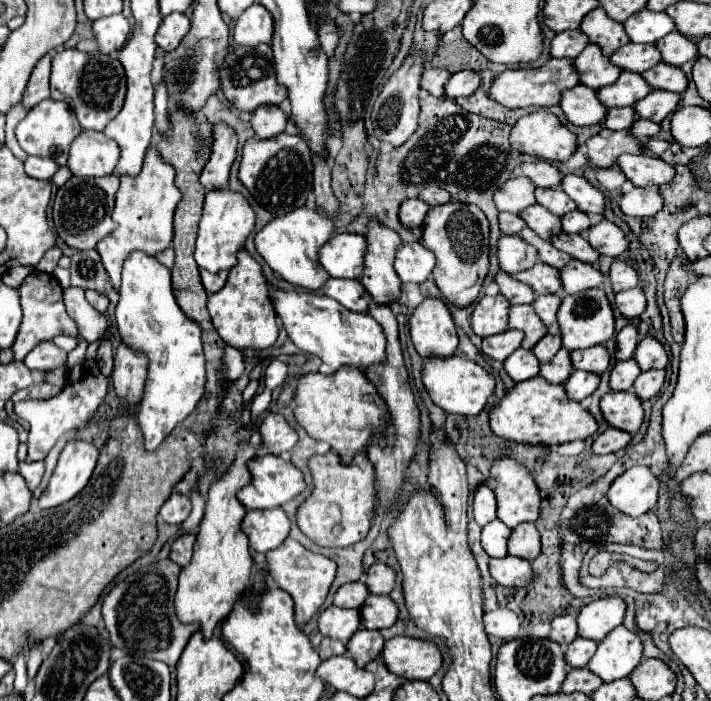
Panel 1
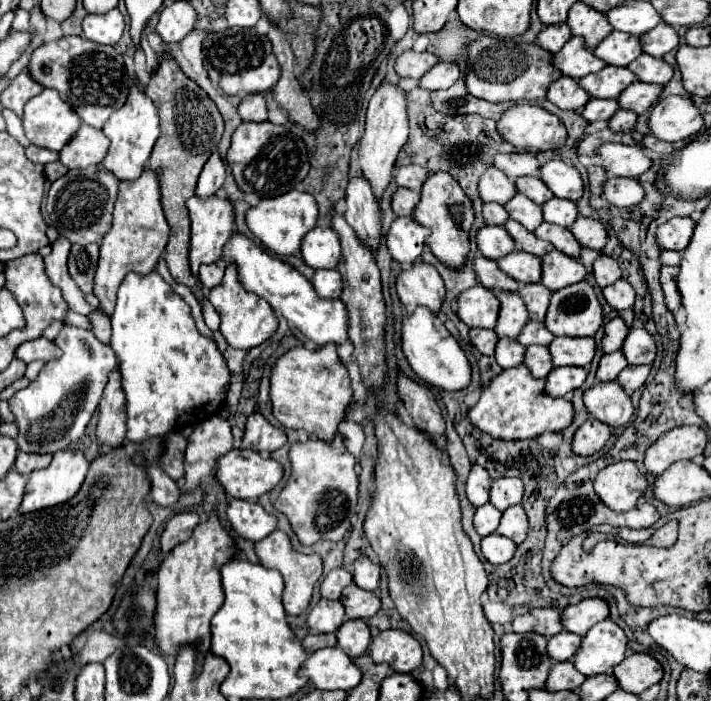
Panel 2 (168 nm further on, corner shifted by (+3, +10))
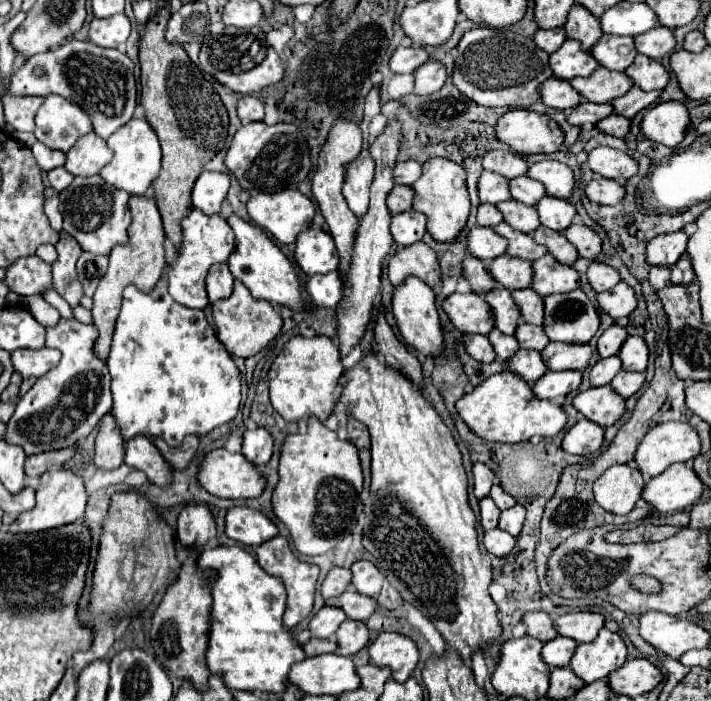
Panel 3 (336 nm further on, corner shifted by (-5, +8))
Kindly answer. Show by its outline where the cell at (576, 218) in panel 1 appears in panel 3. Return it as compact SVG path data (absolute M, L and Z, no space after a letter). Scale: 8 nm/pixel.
M543 197L537 203L537 213L539 213L541 225L545 225L553 231L559 231L559 233L565 231L577 215L575 207L569 201L563 201L557 197Z

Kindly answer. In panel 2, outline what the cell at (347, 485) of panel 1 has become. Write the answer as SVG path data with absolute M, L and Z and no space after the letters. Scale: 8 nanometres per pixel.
M337 433L333 441L325 443L317 437L309 437L305 443L293 443L289 449L291 477L275 499L275 509L287 515L301 545L309 547L321 539L341 541L355 517L357 505L357 473L355 457L343 447L343 437Z

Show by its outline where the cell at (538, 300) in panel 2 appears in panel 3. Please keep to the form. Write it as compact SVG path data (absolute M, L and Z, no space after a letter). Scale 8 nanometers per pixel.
M519 289L513 291L513 299L517 301L523 321L531 323L531 325L541 325L543 323L543 315L545 315L545 303L543 297L537 295L537 291L529 289Z

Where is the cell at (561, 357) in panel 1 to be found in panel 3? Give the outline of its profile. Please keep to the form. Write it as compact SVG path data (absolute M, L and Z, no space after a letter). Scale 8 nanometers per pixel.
M519 349L517 355L509 361L509 369L513 373L519 373L527 383L535 383L537 379L541 379L547 373L543 355L539 351L527 351L527 349Z

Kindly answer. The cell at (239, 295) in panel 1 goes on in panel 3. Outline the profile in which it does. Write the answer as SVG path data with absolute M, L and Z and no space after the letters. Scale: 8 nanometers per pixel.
M235 281L235 289L233 289L231 297L211 303L211 309L213 309L213 319L217 325L217 339L227 349L227 353L235 355L235 357L247 359L247 357L259 353L279 335L279 331L283 327L283 319L275 311L275 307L267 301L255 301L249 295L249 289L241 281Z

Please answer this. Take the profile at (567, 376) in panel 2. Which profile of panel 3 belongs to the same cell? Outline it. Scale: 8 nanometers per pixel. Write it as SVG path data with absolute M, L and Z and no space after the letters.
M547 371L535 385L533 391L539 399L565 397L577 391L581 385L581 371Z

